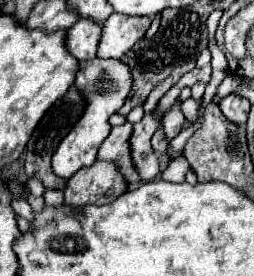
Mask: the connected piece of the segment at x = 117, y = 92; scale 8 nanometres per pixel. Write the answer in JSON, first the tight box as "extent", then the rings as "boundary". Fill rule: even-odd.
{"extent":[52,57,132,179],"boundary":[[[100,57],[90,59],[90,63],[78,65],[76,83],[78,83],[76,87],[82,91],[82,95],[86,95],[88,107],[86,107],[84,115],[80,117],[80,121],[62,139],[62,143],[58,145],[58,149],[52,155],[52,169],[62,179],[70,179],[76,171],[80,171],[82,167],[90,167],[96,161],[98,147],[102,145],[102,141],[110,133],[108,117],[122,107],[122,103],[128,97],[130,87],[132,87],[130,71],[124,63],[120,63],[116,59],[100,59]]]}

